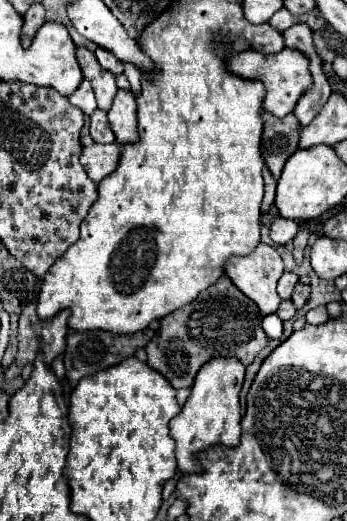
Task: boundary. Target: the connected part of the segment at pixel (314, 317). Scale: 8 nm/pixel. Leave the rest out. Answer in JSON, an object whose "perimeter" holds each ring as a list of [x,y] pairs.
{"perimeter":[[[317,306],[317,308],[309,310],[305,318],[307,318],[307,324],[321,324],[321,322],[325,322],[329,318],[329,314],[327,314],[325,306]]]}

